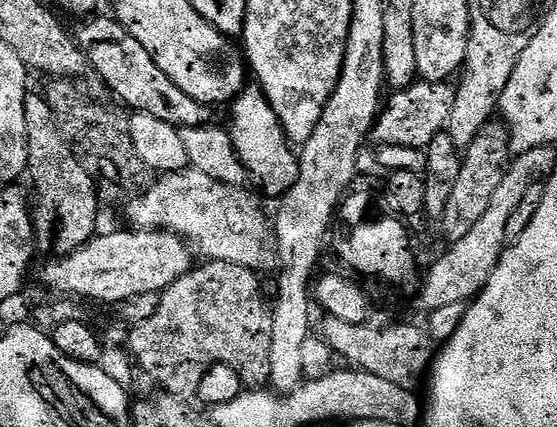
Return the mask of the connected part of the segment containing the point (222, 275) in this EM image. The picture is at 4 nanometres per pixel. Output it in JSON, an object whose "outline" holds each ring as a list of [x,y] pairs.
{"outline":[[[212,260],[204,264],[168,286],[155,316],[128,331],[129,350],[170,395],[196,395],[199,380],[219,363],[235,368],[246,387],[264,387],[271,376],[272,313],[261,297],[262,279],[248,266]]]}

